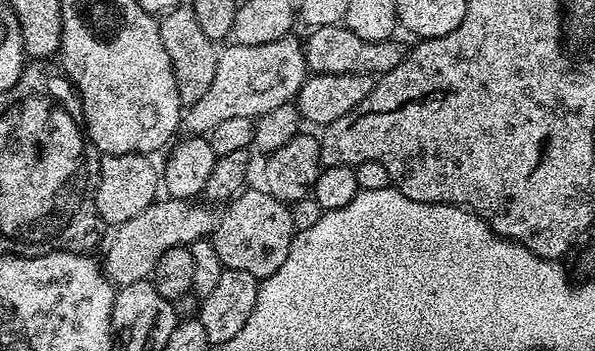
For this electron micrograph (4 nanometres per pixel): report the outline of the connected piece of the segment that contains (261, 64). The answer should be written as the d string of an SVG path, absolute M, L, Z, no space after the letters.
M286 36L271 40L271 44L229 44L217 56L215 80L200 100L188 107L183 114L183 130L189 136L205 136L230 116L247 116L256 119L279 104L296 99L307 77L305 47L302 39Z

